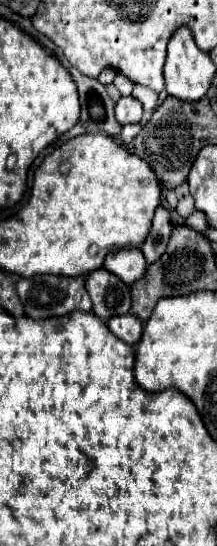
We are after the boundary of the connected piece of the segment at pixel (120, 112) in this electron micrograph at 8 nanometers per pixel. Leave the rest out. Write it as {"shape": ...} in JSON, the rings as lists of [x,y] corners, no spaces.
{"shape":[[[120,97],[120,101],[116,103],[116,119],[120,125],[128,125],[128,123],[140,123],[142,119],[142,105],[138,99],[130,97]]]}

